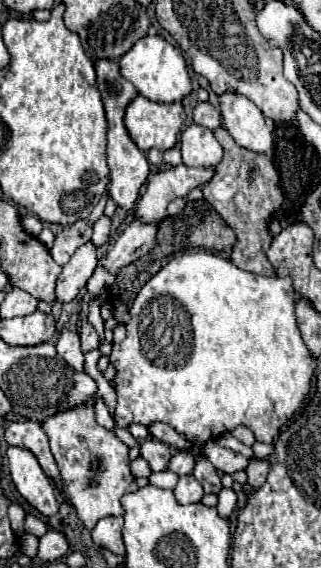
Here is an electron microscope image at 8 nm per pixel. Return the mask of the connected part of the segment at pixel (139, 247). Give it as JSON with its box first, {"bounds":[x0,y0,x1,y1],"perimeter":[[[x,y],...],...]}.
{"bounds":[100,219,158,275],"perimeter":[[[134,219],[120,233],[116,245],[108,251],[104,259],[100,259],[100,263],[116,275],[120,267],[134,263],[136,259],[148,255],[156,247],[156,233],[158,233],[158,221],[142,223]]]}

